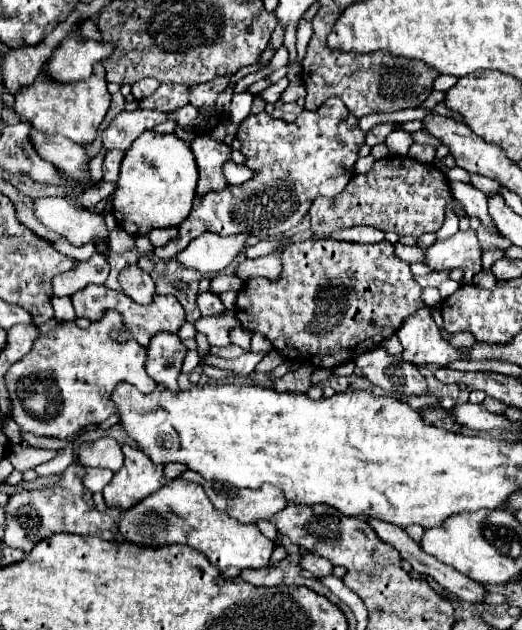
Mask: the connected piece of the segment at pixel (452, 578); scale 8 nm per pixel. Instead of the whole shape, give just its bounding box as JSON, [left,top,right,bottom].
[369,518,485,602]

